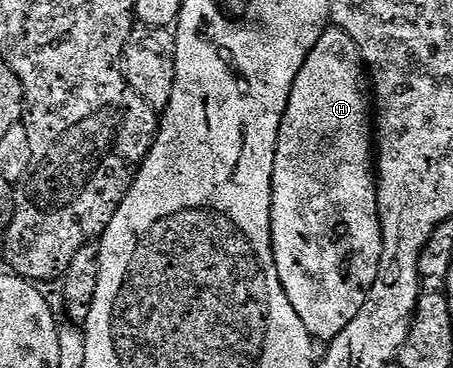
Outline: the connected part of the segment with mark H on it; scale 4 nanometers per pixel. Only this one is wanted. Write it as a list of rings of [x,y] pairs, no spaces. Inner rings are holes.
[[[327,27],[316,42],[315,48],[307,56],[300,74],[290,91],[290,101],[283,115],[282,128],[279,131],[280,147],[275,158],[274,168],[274,210],[271,214],[274,234],[274,257],[280,270],[280,278],[292,306],[300,314],[304,326],[311,336],[319,341],[329,342],[338,335],[360,314],[366,305],[372,286],[378,281],[378,271],[382,265],[382,218],[378,214],[378,186],[376,183],[376,156],[372,151],[372,104],[366,101],[368,96],[368,76],[364,71],[362,53],[358,51],[354,39],[343,28]]]

